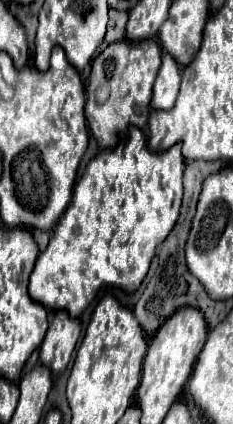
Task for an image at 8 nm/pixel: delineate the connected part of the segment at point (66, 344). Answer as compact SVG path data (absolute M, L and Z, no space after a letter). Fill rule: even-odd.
M58 311L52 317L46 337L40 345L40 361L48 365L54 375L62 373L72 357L78 337L80 337L80 321L68 317L68 313L64 311Z

